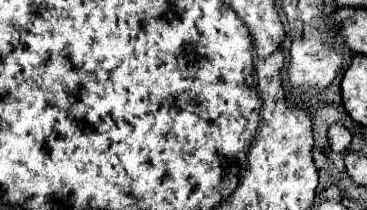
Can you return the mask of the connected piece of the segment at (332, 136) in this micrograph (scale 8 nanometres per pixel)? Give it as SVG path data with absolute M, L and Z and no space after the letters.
M333 124L329 128L329 144L331 144L331 150L333 152L345 154L349 150L349 144L351 144L349 130L345 130L343 124Z

